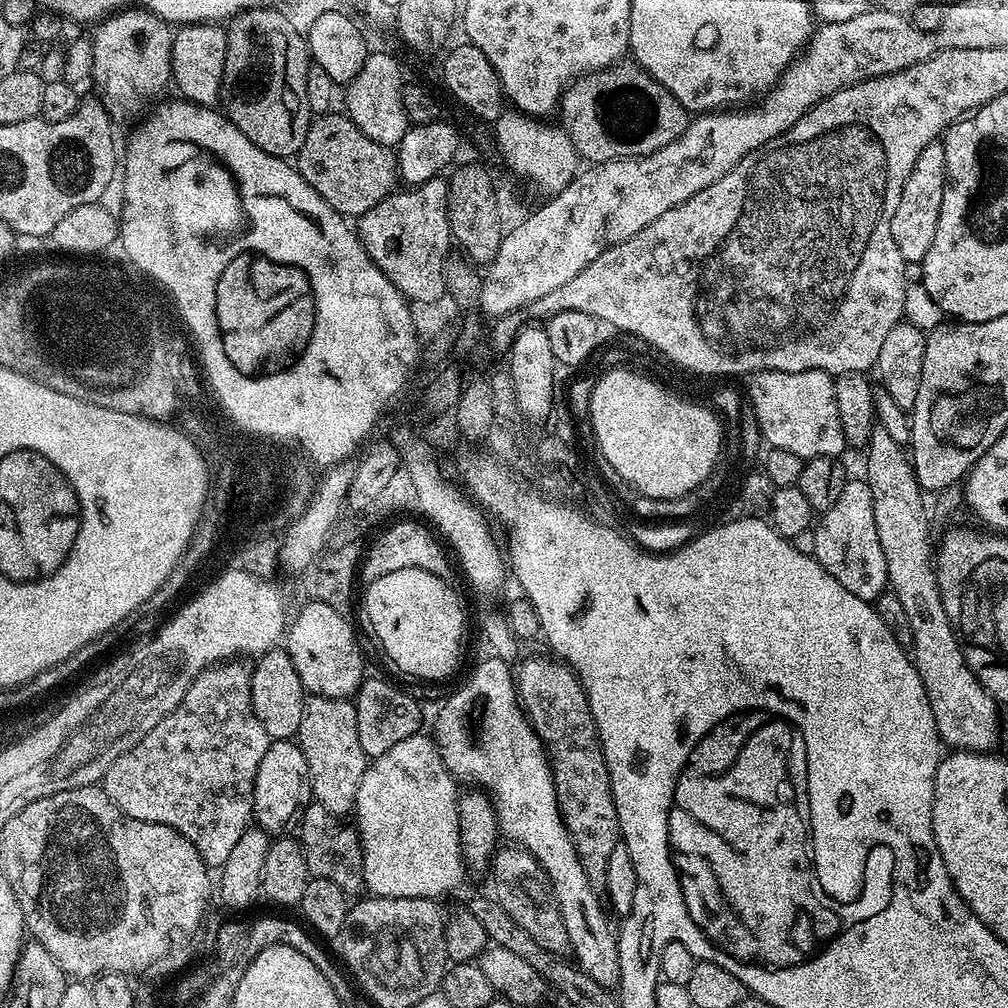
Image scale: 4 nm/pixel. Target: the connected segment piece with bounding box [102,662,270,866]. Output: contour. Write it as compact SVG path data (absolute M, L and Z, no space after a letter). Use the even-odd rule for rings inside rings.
M225 662L201 672L190 690L186 690L179 706L162 718L146 738L129 752L122 753L106 770L102 781L104 793L118 810L142 822L170 826L194 845L209 866L222 866L226 858L230 858L230 850L234 850L238 838L242 838L250 826L254 816L254 778L258 774L258 762L262 762L270 743L250 702L249 669L240 664L243 663Z

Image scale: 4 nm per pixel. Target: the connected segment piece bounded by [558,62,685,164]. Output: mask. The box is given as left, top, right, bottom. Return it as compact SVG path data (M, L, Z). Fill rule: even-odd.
M617 62L611 68L604 68L600 72L589 72L588 75L580 76L576 80L573 80L564 92L564 97L560 100L558 116L564 119L564 124L562 123L563 131L568 133L568 140L576 147L577 156L592 164L601 164L602 162L610 162L611 160L625 160L632 156L632 150L628 146L622 146L620 148L618 144L612 144L610 138L604 140L604 134L602 132L596 132L598 126L596 126L596 118L594 118L594 104L596 104L598 94L600 92L606 92L606 90L610 92L610 88L624 86L624 84L630 84L630 82L632 84L638 84L640 88L646 88L648 94L656 94L656 104L658 104L658 110L660 110L660 120L658 122L664 128L664 132L660 130L660 134L666 136L668 134L666 128L668 126L672 128L676 122L680 122L680 118L682 118L685 110L674 98L674 94L666 91L639 64L635 62Z

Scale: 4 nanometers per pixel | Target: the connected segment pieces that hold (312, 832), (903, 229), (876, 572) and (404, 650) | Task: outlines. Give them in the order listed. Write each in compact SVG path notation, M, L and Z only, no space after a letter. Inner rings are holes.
M315 802L308 805L298 825L298 839L309 873L317 880L329 880L341 888L349 897L356 898L365 891L364 863L359 831L333 812L327 812Z
M943 143L928 144L926 150L918 154L918 162L914 162L910 178L906 178L902 198L898 198L900 212L894 210L894 218L890 218L890 234L894 238L894 246L898 246L905 262L923 262L926 250L930 250L930 242L934 242L934 230L938 230L938 214L942 210L945 174L946 154Z
M849 479L834 506L819 517L814 528L814 555L835 580L850 590L850 594L875 602L888 588L888 563L886 554L882 554L882 542L878 542L878 526L874 526L874 498L870 498L870 486L867 479L859 479Z
M417 568L394 570L394 574L382 574L382 578L367 581L364 612L368 615L368 624L389 662L408 676L417 676L420 680L444 680L460 664L460 647L464 644L464 608L460 605L459 594L448 583L445 577Z

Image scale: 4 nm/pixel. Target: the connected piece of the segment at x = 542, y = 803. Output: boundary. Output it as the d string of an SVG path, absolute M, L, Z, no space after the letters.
M489 659L484 664L488 672L480 676L480 692L492 703L492 724L496 728L504 728L504 736L500 732L493 734L492 752L475 744L468 733L467 720L472 700L466 693L460 692L450 697L436 716L436 747L440 750L442 762L457 781L473 780L481 784L476 785L481 789L489 788L484 790L490 793L494 801L499 831L503 835L505 832L511 843L535 856L552 883L552 895L556 898L556 907L560 909L560 917L566 926L571 955L576 955L575 963L602 987L615 989L620 983L620 945L614 924L612 928L608 921L609 913L600 909L596 901L597 893L586 878L586 870L582 870L582 862L578 862L574 842L558 810L552 771L548 768L548 755L524 717L524 710L516 698L513 669L505 661Z

